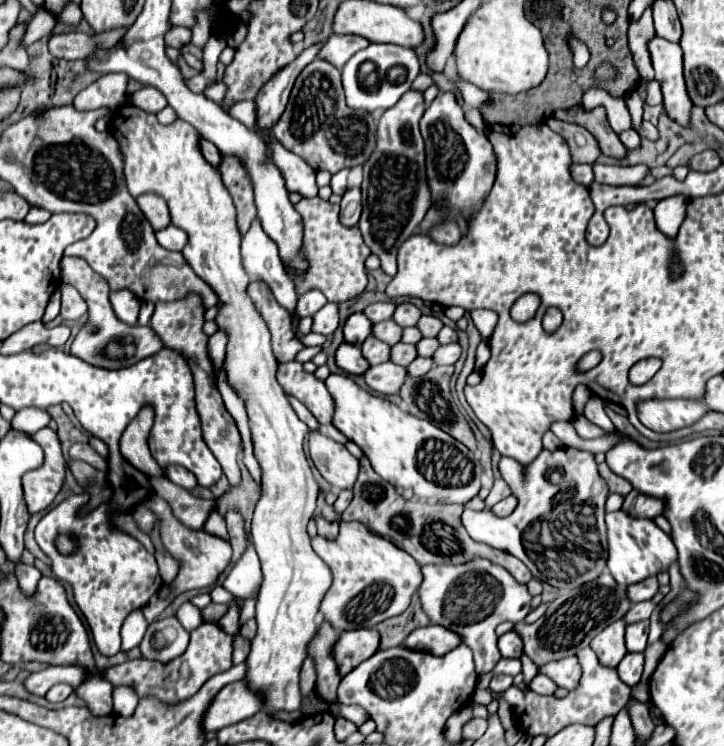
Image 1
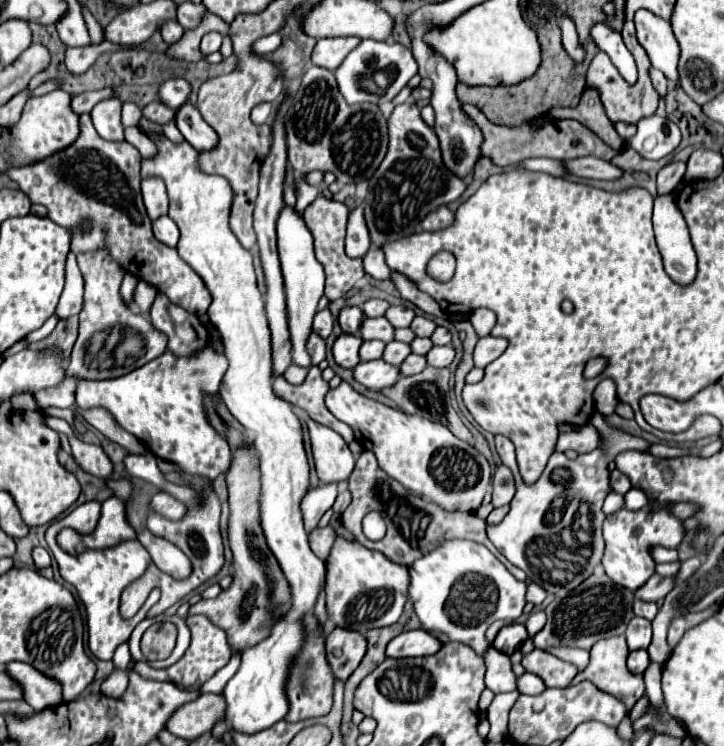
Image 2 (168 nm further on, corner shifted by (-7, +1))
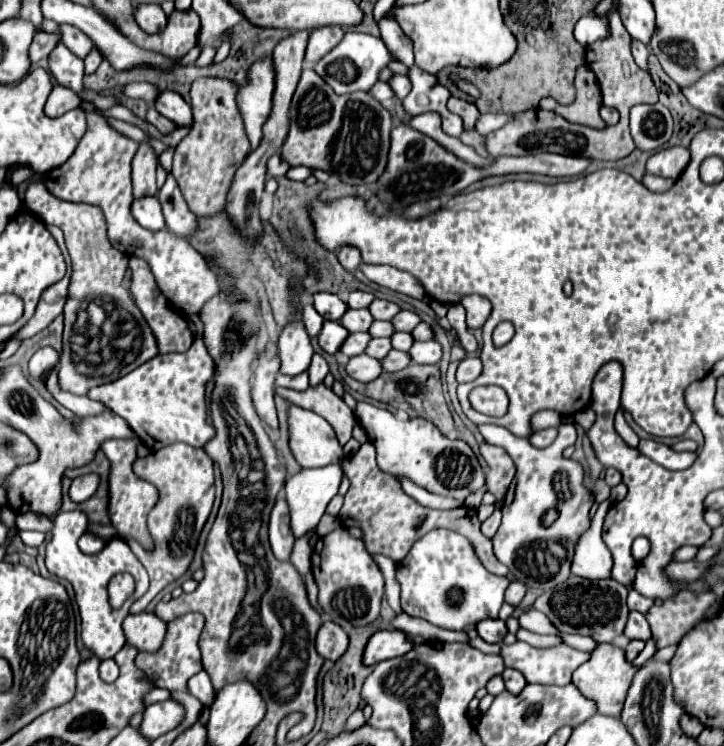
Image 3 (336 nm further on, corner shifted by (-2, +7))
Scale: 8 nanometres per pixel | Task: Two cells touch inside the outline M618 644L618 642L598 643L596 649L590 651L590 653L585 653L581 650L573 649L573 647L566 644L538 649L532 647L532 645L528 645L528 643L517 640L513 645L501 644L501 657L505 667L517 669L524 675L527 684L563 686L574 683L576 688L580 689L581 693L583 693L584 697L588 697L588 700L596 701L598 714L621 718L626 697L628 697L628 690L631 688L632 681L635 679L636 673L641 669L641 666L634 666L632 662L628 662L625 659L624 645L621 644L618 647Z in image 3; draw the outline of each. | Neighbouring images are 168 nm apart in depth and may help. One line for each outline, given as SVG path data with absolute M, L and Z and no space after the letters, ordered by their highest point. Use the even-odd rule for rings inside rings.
M517 640L513 645L501 644L501 657L505 667L517 669L526 678L527 684L563 686L571 683L572 673L589 659L589 653L573 649L566 644L538 649Z
M618 642L598 643L596 649L590 651L589 659L574 670L571 683L574 683L588 700L596 701L598 714L621 718L628 690L641 666L634 666L632 662L628 662L625 659L624 645L618 647L618 644Z

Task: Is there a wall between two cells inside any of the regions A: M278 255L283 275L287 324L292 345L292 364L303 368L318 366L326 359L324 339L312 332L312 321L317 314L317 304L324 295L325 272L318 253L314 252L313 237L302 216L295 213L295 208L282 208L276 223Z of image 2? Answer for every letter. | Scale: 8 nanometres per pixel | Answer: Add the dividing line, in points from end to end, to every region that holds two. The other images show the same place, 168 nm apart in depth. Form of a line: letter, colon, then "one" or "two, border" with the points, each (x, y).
A: two, border (311, 331), (305, 345), (312, 365)

